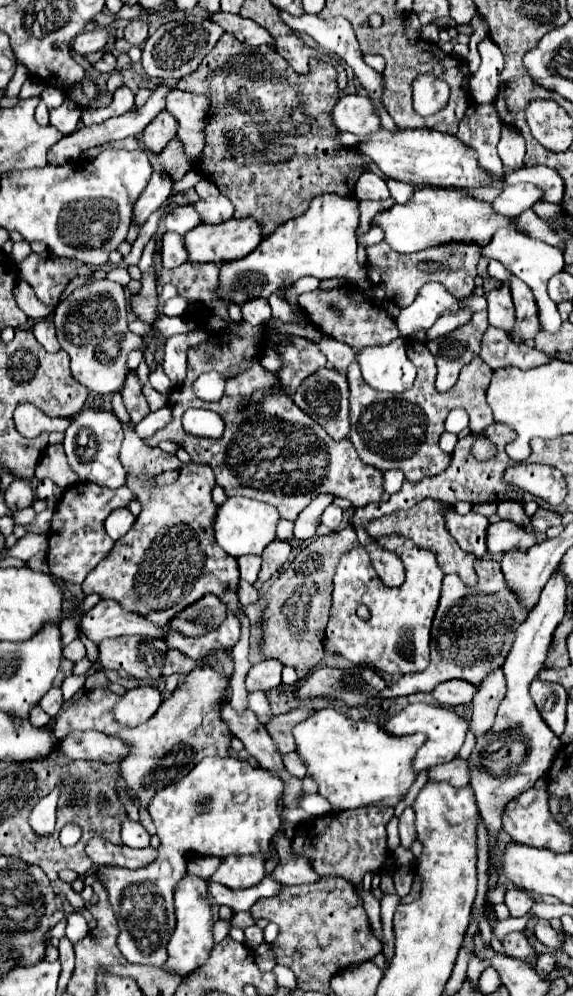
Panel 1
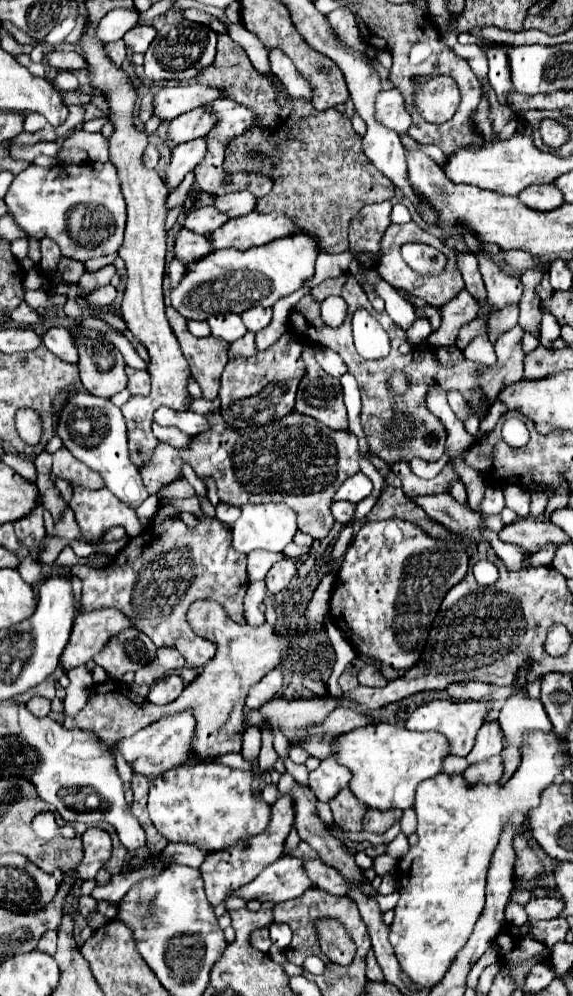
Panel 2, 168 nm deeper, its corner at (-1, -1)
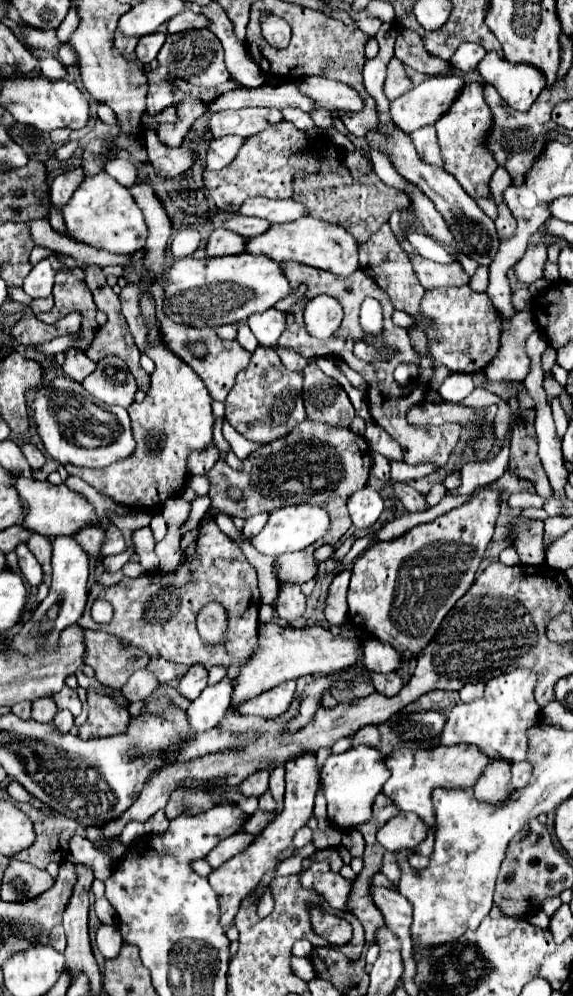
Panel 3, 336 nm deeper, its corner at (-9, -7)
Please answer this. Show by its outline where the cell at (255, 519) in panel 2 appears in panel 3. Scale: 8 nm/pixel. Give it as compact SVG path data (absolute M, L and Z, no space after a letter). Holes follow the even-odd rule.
M291 505L291 507L275 509L269 515L269 521L261 529L261 533L257 533L255 537L251 537L251 543L253 543L253 547L261 555L279 557L279 555L289 553L289 551L301 551L301 549L305 549L313 541L321 539L325 535L327 527L329 527L329 517L327 517L325 509L315 507L315 505Z

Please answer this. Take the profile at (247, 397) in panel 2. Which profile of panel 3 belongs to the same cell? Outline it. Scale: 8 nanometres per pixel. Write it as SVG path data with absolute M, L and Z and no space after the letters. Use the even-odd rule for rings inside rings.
M257 347L249 365L237 375L237 381L225 399L225 419L249 441L275 441L277 437L285 437L289 429L307 419L301 393L303 371L289 371L273 349Z

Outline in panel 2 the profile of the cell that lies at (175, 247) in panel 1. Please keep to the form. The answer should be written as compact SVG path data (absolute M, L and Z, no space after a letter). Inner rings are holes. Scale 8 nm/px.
M181 229L177 243L175 243L175 255L183 259L185 265L203 259L213 251L213 245L209 243L209 235L197 235L195 231Z

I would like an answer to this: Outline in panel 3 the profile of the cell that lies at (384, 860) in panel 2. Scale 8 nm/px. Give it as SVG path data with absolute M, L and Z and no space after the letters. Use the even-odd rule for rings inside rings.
M347 829L343 831L343 841L341 845L351 853L351 857L363 857L363 851L365 851L365 843L363 843L363 837L357 829Z

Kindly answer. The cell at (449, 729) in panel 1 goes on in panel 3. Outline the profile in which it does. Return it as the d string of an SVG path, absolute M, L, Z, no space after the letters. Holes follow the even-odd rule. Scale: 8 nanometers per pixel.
M513 671L501 677L493 677L487 687L485 695L471 703L459 703L447 713L445 727L441 731L441 745L455 745L455 743L469 743L479 747L489 759L507 759L507 761L523 761L527 753L525 729L535 723L539 715L539 705L533 699L535 687L535 673L531 671Z

